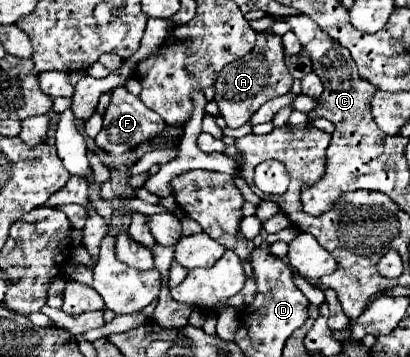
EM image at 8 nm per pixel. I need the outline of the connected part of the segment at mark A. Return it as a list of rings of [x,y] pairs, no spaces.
[[[258,32],[256,46],[250,54],[230,62],[222,68],[218,80],[214,82],[214,102],[220,106],[220,114],[230,128],[238,128],[250,120],[250,116],[268,100],[282,96],[292,86],[292,74],[284,64],[284,48],[282,36]]]

